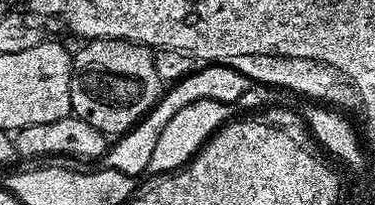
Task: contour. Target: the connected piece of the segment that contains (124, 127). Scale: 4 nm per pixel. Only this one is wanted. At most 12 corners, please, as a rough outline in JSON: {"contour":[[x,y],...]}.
{"contour":[[85,41],[72,116],[129,132],[157,104],[154,50]]}

